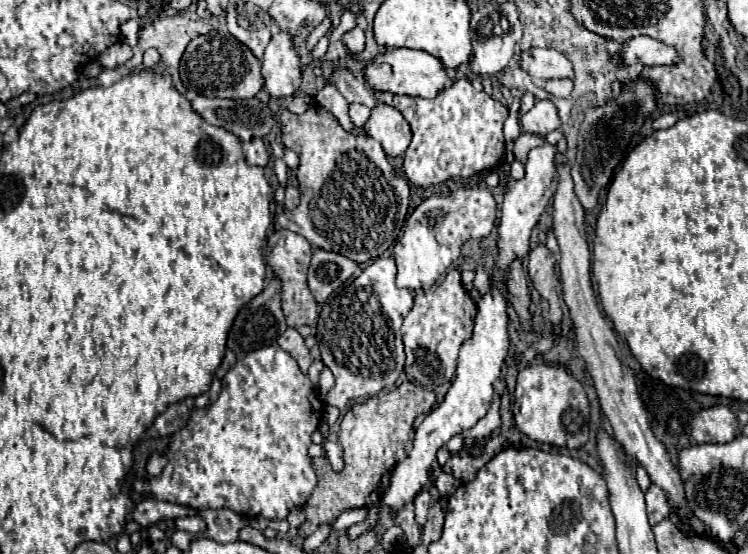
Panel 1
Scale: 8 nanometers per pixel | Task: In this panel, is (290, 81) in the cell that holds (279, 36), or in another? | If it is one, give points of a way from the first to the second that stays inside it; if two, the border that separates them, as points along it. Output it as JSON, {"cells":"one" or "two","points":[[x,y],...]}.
{"cells":"one","points":[[287,68],[287,80]]}

